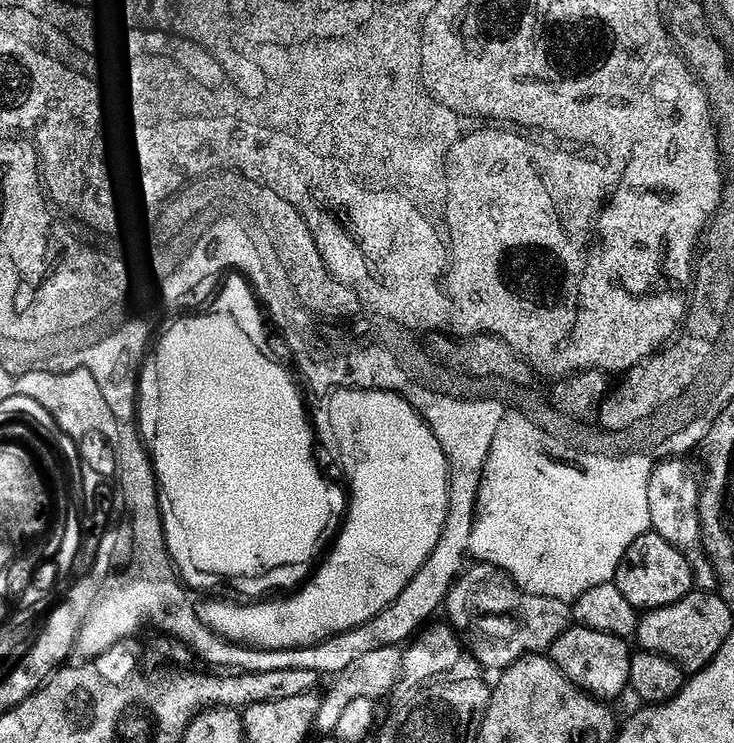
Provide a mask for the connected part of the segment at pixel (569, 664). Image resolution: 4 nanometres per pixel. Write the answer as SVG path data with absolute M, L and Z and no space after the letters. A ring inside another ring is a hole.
M572 626L552 645L550 658L577 688L601 702L612 702L615 696L627 693L630 688L628 679L633 653L628 652L628 644L627 639L618 636Z

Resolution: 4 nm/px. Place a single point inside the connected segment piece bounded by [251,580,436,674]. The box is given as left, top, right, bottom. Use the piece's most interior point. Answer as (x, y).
(388, 629)

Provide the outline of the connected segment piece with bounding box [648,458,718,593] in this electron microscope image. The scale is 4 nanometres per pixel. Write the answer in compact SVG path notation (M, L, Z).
M674 458L657 465L652 472L648 493L653 531L687 558L693 572L693 585L697 591L715 593L718 588L716 570L704 550L699 509L700 490L693 470L682 458Z

